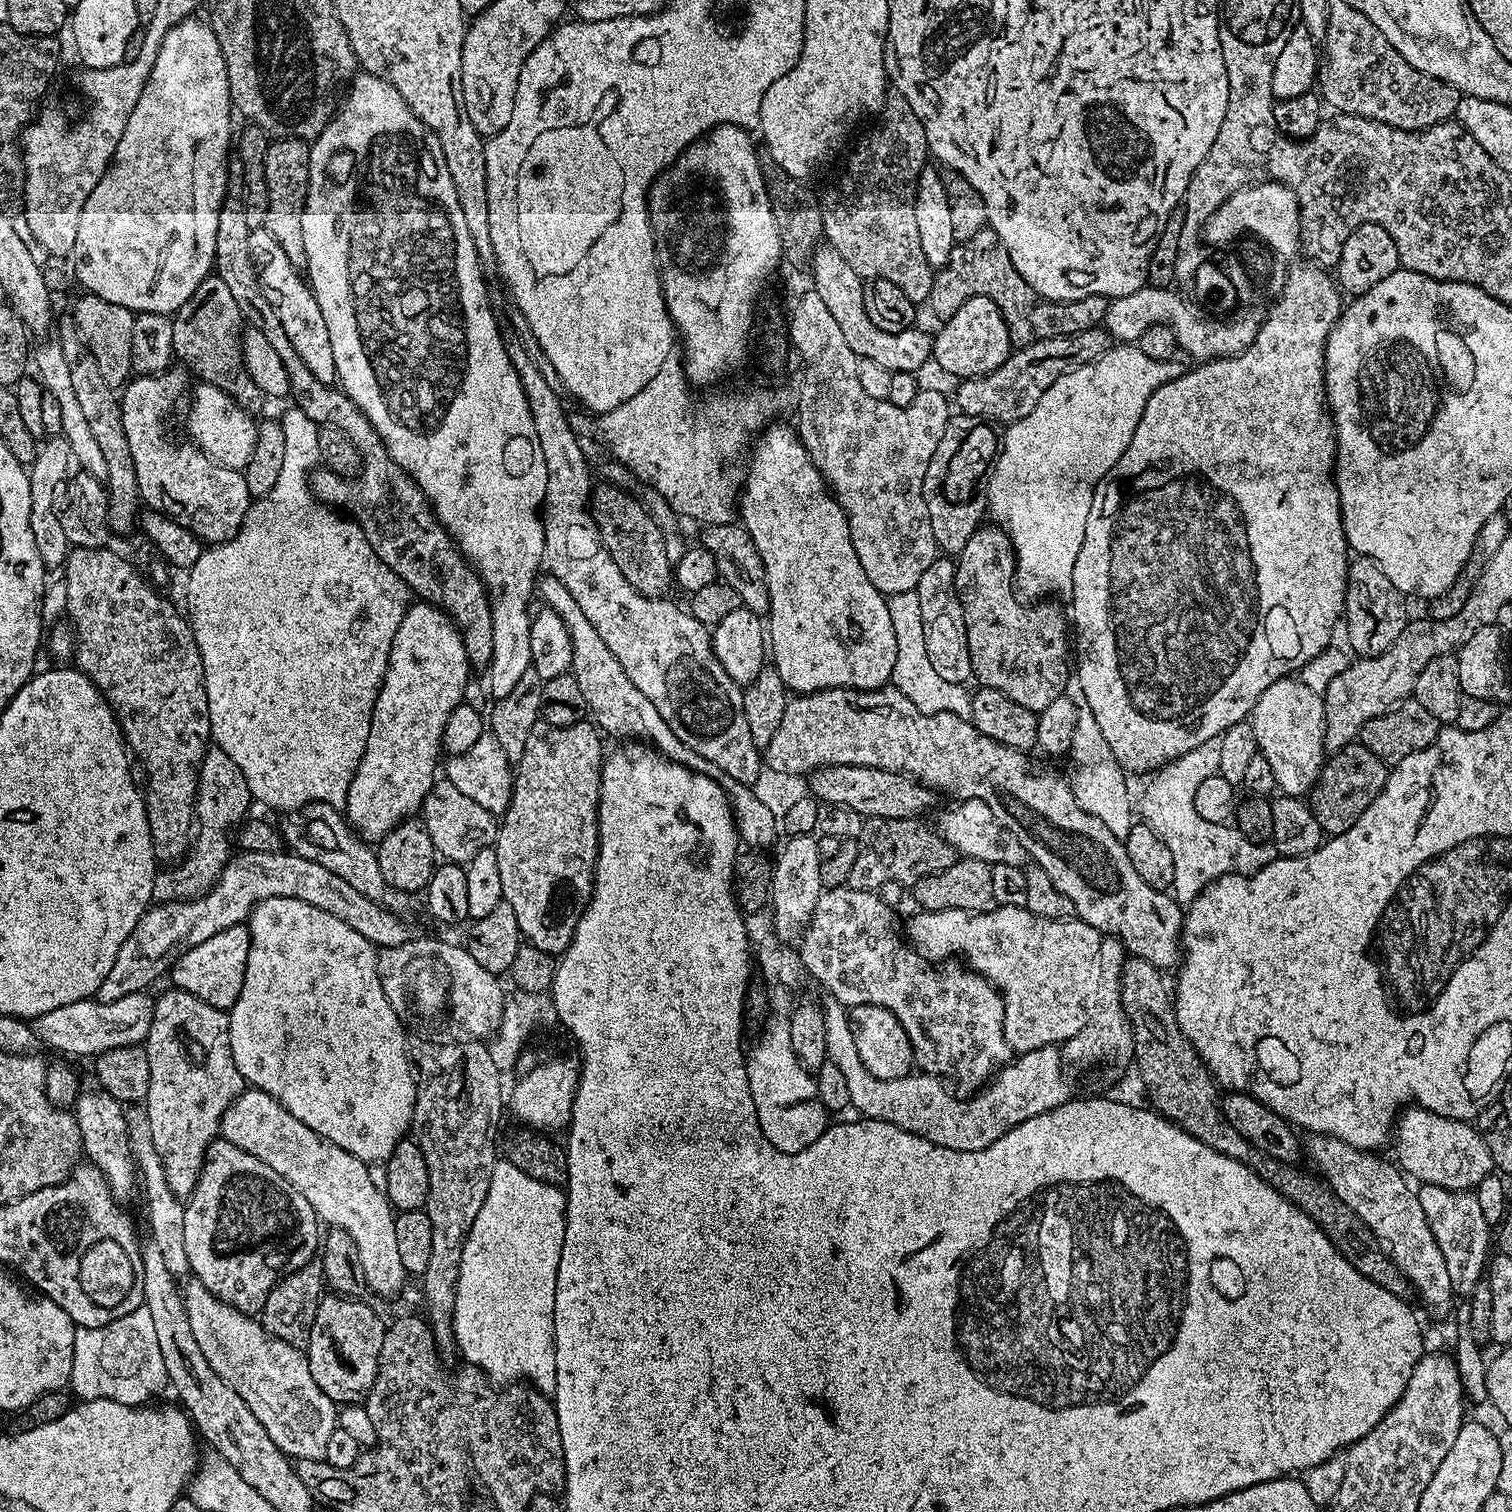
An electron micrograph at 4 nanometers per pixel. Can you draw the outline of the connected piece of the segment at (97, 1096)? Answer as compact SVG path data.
M94 1084L90 1086L81 1087L74 1109L82 1152L89 1163L95 1165L106 1178L112 1196L118 1202L125 1202L124 1200L132 1197L135 1190L136 1193L138 1190L137 1164L130 1146L126 1110L120 1101L103 1088Z

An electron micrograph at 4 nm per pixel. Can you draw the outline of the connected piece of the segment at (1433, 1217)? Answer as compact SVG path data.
M1420 1184L1418 1195L1422 1202L1422 1214L1426 1214L1426 1222L1430 1226L1430 1234L1434 1234L1438 1250L1442 1250L1453 1293L1457 1297L1468 1298L1474 1286L1477 1286L1480 1278L1485 1275L1486 1265L1490 1259L1490 1226L1478 1206L1478 1198L1471 1191L1455 1192L1433 1184Z

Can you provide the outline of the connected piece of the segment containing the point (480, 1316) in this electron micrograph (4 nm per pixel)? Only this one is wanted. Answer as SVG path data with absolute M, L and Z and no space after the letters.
M497 1159L494 1174L490 1178L490 1190L486 1190L486 1202L482 1202L482 1210L478 1210L478 1218L474 1218L474 1226L470 1226L468 1236L464 1240L462 1250L462 1266L460 1277L456 1283L456 1301L452 1324L456 1328L456 1347L459 1355L468 1359L467 1363L474 1368L481 1368L489 1380L500 1386L507 1386L513 1382L527 1382L539 1392L552 1394L556 1391L556 1347L554 1346L554 1294L556 1293L556 1279L558 1278L558 1258L562 1254L562 1242L566 1222L564 1221L564 1207L568 1201L563 1187L538 1182L538 1178L530 1178L530 1174L522 1174L518 1166L508 1160Z

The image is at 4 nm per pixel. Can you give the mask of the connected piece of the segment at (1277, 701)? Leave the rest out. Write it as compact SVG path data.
M1285 678L1274 682L1252 707L1250 723L1254 730L1259 755L1266 758L1283 795L1303 797L1311 793L1326 759L1326 710L1324 697L1301 682Z

